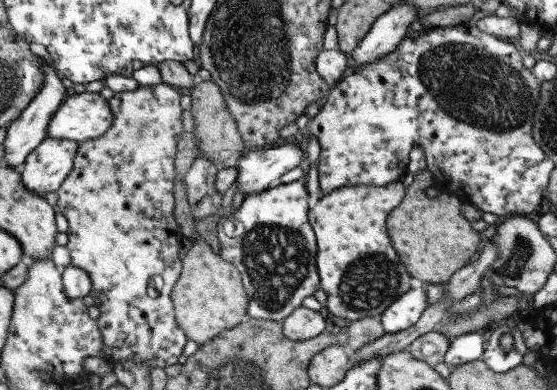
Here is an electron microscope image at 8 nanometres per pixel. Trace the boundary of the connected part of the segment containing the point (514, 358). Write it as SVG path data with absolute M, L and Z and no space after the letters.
M507 324L496 328L491 333L488 344L485 345L483 351L483 362L498 374L506 373L506 371L510 371L510 369L522 364L524 354L528 351L524 337L520 333L515 333L513 337L512 350L504 350L500 346L500 337L509 332L513 332L513 328Z

